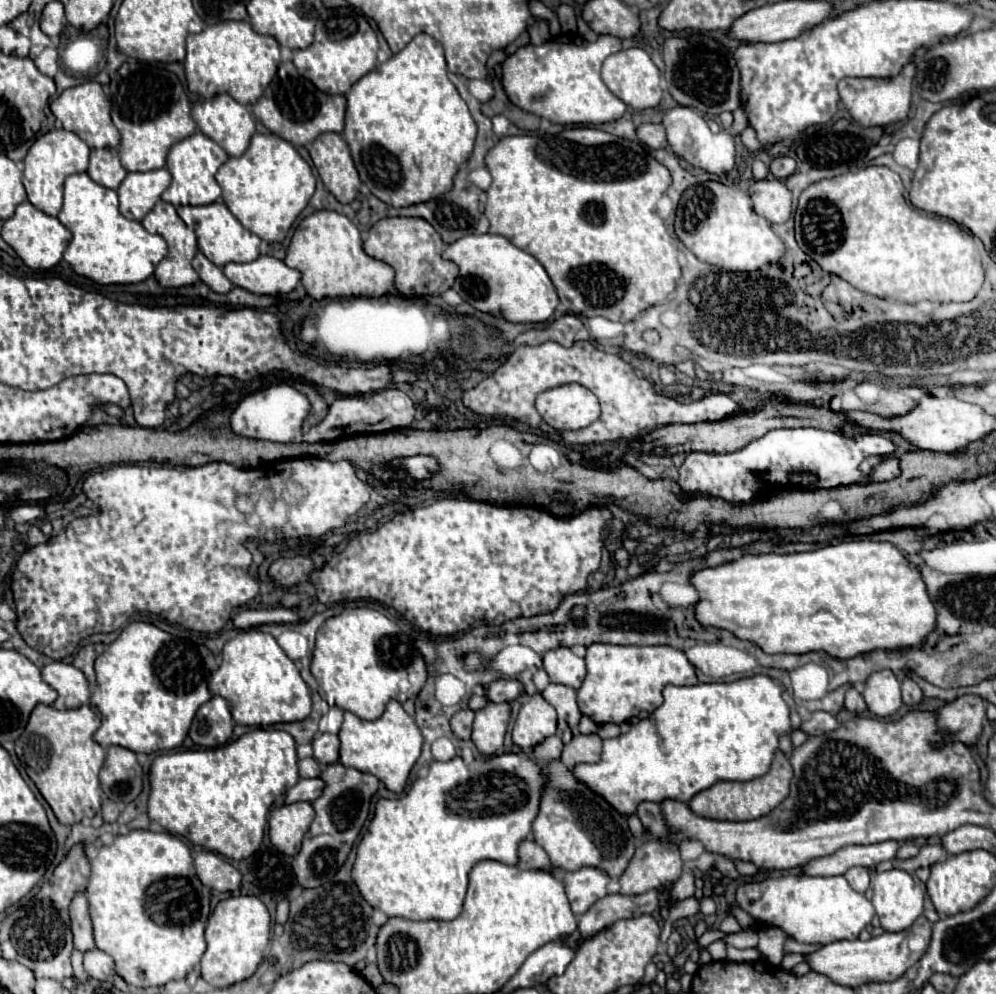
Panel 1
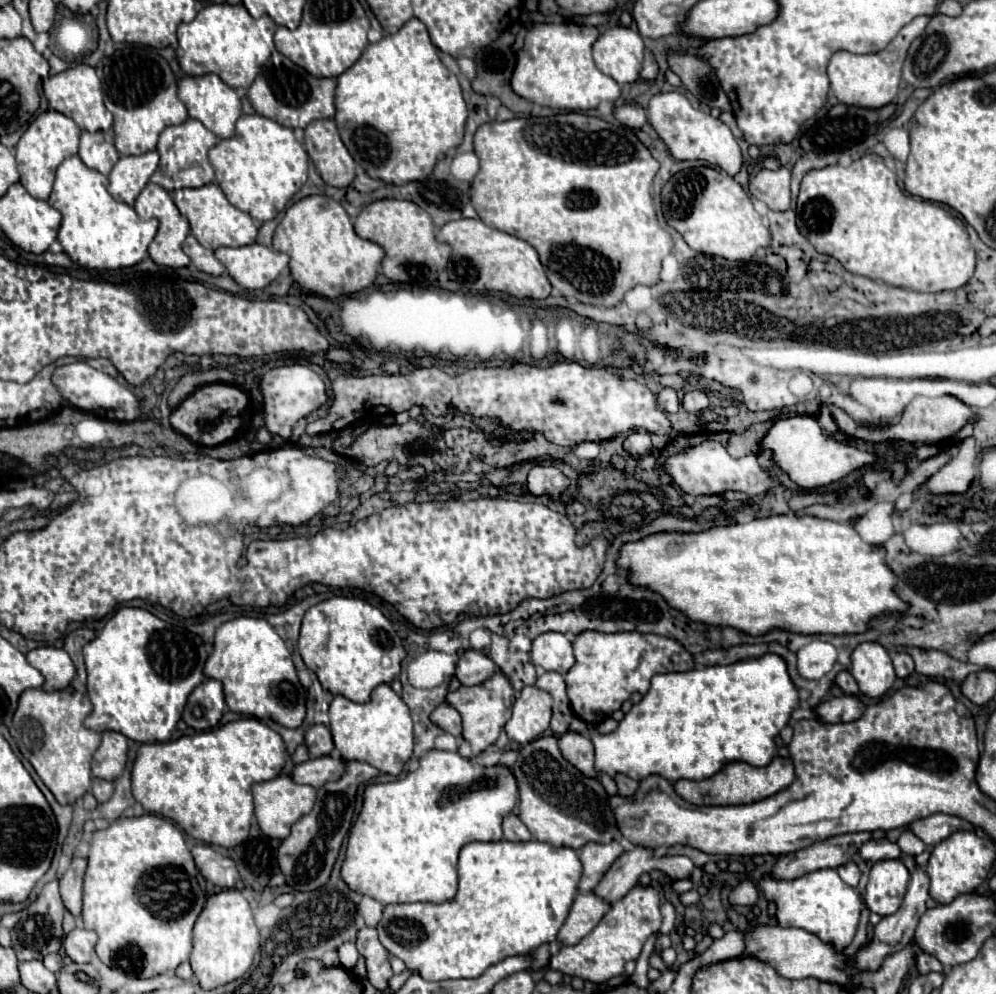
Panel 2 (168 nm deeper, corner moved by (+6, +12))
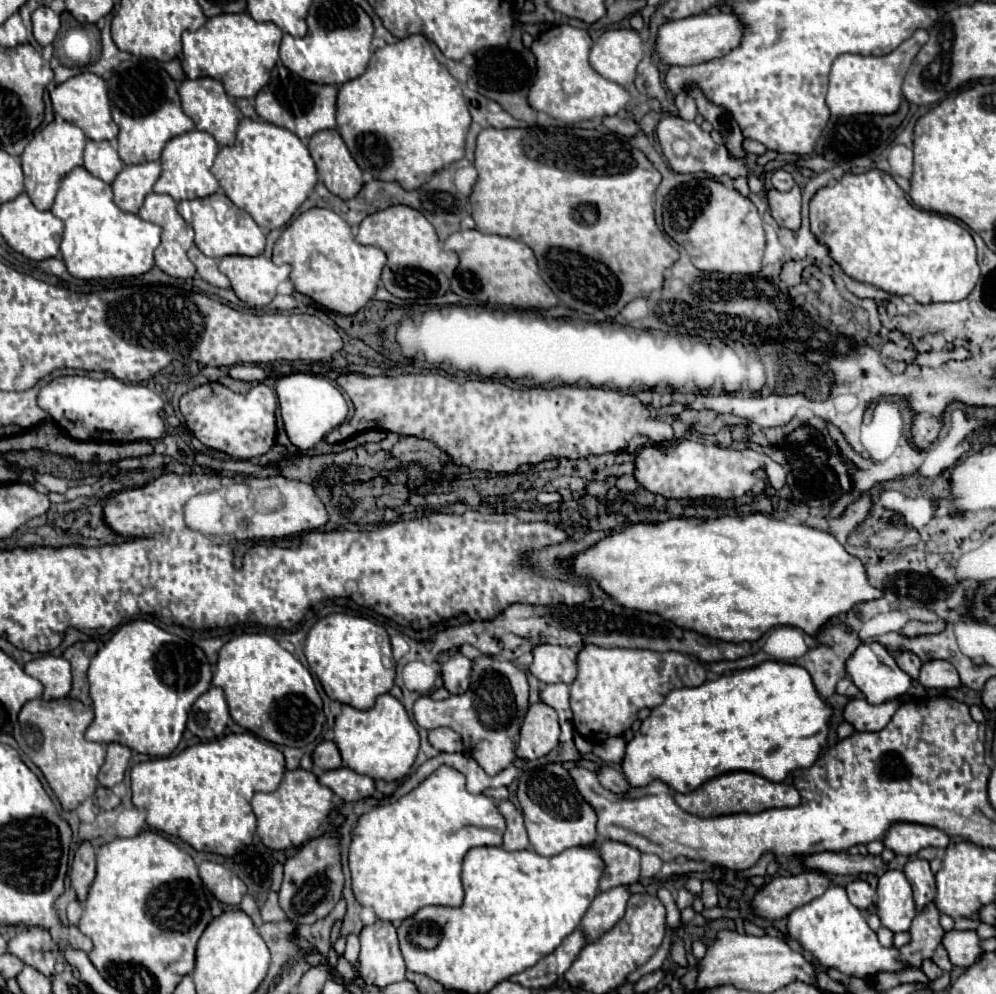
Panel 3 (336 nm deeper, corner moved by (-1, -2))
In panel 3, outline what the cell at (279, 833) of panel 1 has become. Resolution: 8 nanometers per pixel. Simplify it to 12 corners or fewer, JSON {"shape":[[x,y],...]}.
{"shape":[[302,768],[250,802],[260,840],[302,846],[330,814],[334,792]]}

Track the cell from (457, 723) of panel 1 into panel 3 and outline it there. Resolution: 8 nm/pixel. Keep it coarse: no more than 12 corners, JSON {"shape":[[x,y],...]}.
{"shape":[[452,728],[428,732],[428,742],[438,752],[462,752],[460,734]]}

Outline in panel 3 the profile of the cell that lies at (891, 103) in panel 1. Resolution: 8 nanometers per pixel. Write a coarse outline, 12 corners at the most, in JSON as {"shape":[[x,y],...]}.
{"shape":[[926,30],[884,56],[840,54],[834,116],[894,114]]}

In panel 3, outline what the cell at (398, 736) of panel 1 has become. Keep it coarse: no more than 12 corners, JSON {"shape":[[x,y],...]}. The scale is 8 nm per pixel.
{"shape":[[400,700],[344,704],[334,742],[356,774],[408,776],[420,736]]}

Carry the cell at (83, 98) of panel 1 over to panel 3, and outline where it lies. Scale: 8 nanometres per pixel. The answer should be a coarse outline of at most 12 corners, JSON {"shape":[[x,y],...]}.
{"shape":[[80,72],[52,92],[54,110],[90,140],[114,140],[106,82]]}

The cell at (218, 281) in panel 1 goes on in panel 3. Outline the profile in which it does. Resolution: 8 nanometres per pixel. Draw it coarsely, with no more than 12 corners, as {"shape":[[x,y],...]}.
{"shape":[[196,246],[188,258],[198,276],[218,288],[230,286],[228,276],[218,270],[216,258],[204,256]]}

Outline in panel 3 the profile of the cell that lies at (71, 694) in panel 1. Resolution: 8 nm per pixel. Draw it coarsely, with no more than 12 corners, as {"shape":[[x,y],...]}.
{"shape":[[44,654],[24,666],[42,682],[44,700],[64,698],[72,686],[70,664]]}

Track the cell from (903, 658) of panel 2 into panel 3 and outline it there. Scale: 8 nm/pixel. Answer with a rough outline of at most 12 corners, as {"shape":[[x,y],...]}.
{"shape":[[898,650],[896,662],[912,678],[918,676],[922,660],[914,652]]}

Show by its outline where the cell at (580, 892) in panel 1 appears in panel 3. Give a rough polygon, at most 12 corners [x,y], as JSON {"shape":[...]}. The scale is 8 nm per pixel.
{"shape":[[604,840],[600,890],[630,886],[640,876],[640,850]]}

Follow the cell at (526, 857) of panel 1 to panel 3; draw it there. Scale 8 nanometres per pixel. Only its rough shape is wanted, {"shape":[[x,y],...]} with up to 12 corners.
{"shape":[[496,800],[506,820],[504,850],[530,848],[522,812],[510,800]]}

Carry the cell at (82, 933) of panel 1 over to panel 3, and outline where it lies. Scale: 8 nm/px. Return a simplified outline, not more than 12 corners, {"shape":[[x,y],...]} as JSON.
{"shape":[[88,840],[76,848],[70,882],[86,900],[96,876],[94,848]]}

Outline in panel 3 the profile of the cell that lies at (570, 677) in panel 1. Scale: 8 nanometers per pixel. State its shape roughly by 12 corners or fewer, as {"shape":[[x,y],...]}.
{"shape":[[536,644],[530,672],[546,684],[572,684],[576,652]]}

